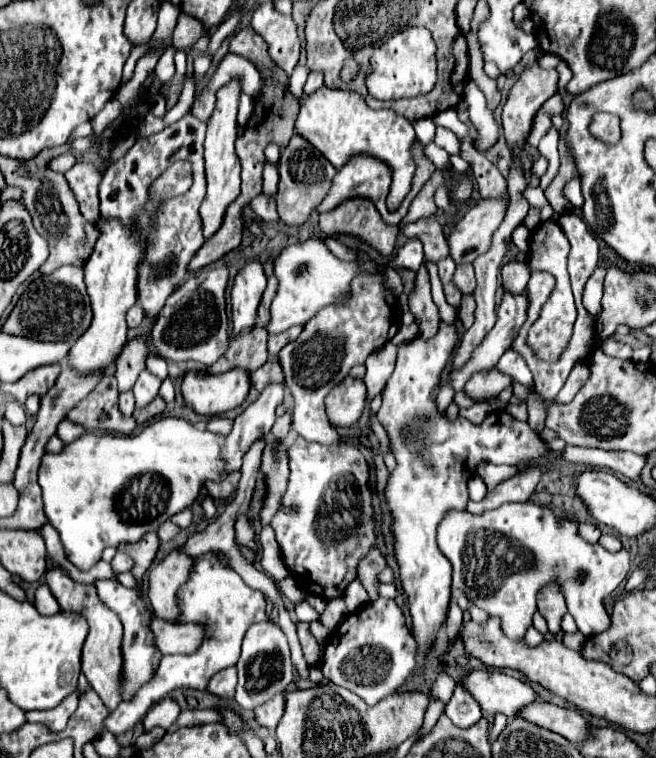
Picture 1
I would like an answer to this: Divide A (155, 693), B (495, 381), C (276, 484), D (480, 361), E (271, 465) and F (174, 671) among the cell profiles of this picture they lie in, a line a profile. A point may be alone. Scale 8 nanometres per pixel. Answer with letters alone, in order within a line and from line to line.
A F
B
C E
D

